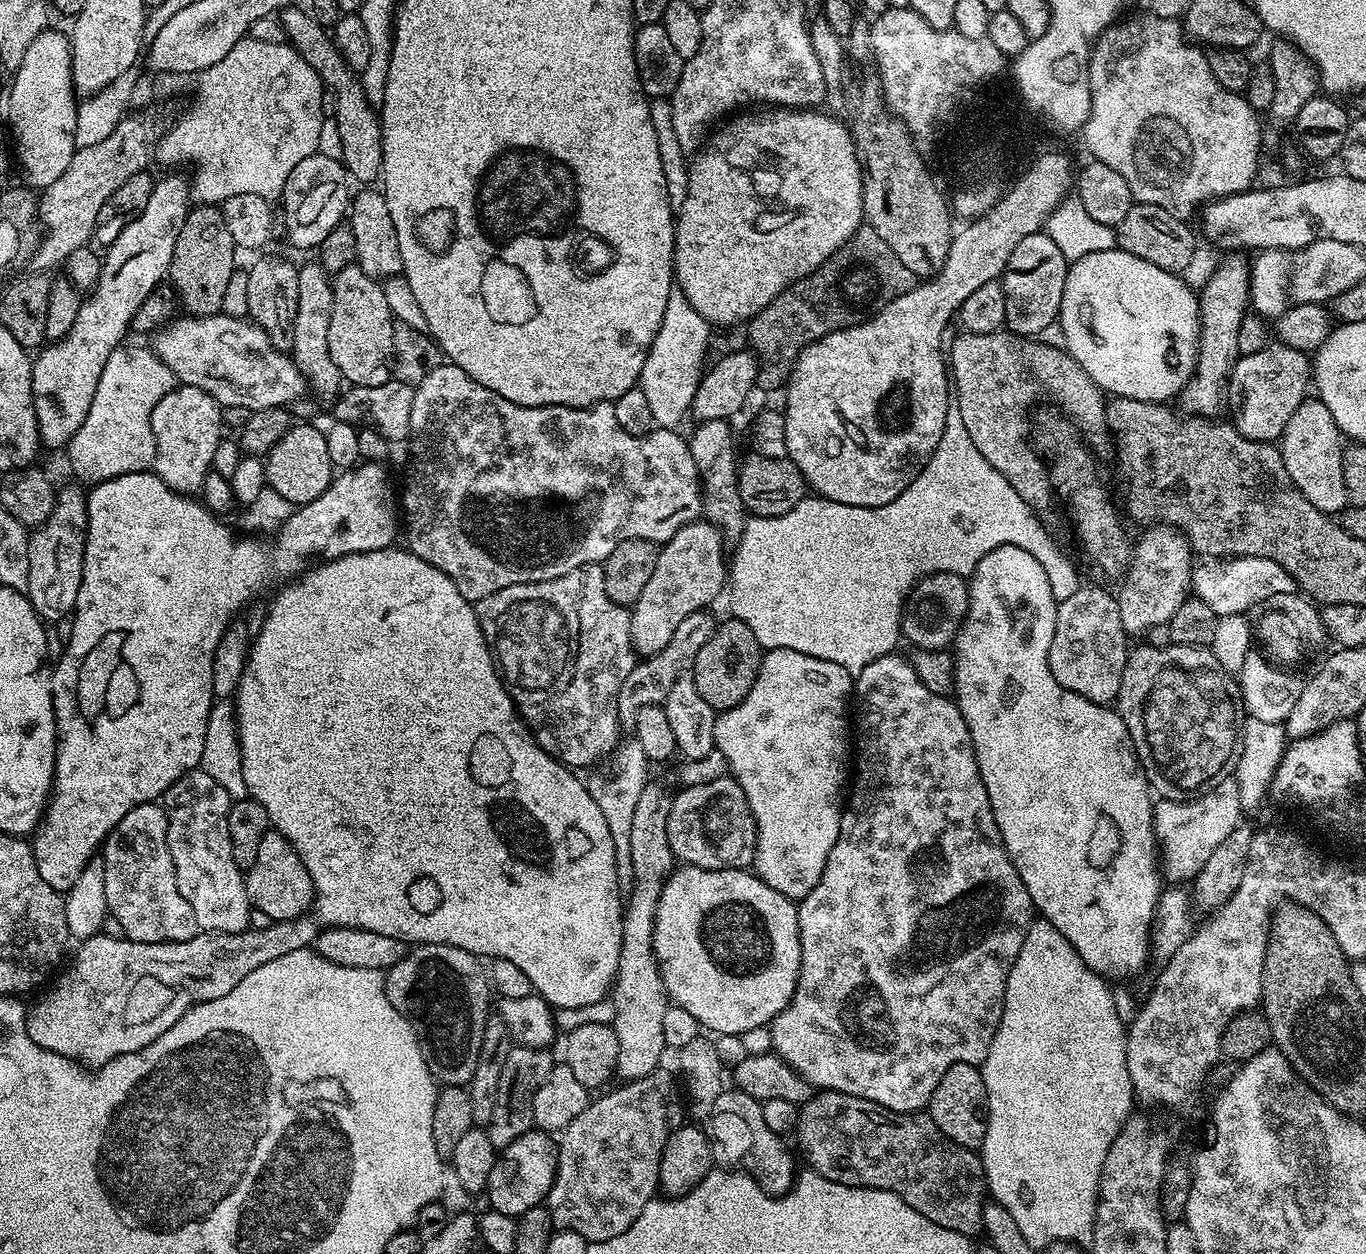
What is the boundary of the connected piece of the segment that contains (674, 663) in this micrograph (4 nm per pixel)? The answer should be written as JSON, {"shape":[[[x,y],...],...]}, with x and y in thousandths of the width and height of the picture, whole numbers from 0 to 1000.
{"shape":[[[513,486],[505,490],[505,493],[501,493],[496,502],[493,502],[490,512],[488,512],[488,515],[485,515],[482,522],[471,524],[464,531],[464,534],[458,537],[458,544],[455,544],[455,550],[452,552],[452,569],[455,575],[465,575],[470,563],[485,562],[488,553],[490,553],[490,547],[493,547],[493,544],[496,544],[496,541],[506,533],[511,518],[514,518],[514,515],[517,515],[517,512],[523,506],[526,494],[520,489],[520,487]]]}

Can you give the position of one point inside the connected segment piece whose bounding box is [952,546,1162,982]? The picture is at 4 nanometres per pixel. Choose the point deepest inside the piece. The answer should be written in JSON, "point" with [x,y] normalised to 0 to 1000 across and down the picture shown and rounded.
{"point":[788,649]}

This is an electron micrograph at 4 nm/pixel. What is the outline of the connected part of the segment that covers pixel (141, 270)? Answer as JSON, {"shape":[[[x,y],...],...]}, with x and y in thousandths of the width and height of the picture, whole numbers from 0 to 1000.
{"shape":[[[120,140],[112,146],[110,161],[107,161],[105,167],[94,176],[86,190],[78,195],[77,201],[79,202],[75,202],[72,225],[59,238],[54,260],[51,260],[51,263],[44,271],[30,277],[26,281],[23,289],[23,317],[29,352],[33,358],[46,358],[54,349],[54,346],[57,346],[57,340],[60,340],[60,337],[63,337],[63,330],[66,330],[66,321],[69,321],[69,311],[72,311],[72,301],[75,301],[78,285],[81,285],[82,280],[92,274],[91,267],[95,265],[100,247],[122,221],[123,213],[127,206],[127,196],[130,196],[130,187],[133,187],[133,177],[136,177],[138,173],[138,150],[138,144],[132,140]]]}

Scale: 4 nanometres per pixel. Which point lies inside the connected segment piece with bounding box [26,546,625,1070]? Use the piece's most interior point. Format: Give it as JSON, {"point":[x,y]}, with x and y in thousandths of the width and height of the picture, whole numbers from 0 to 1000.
{"point":[275,582]}

